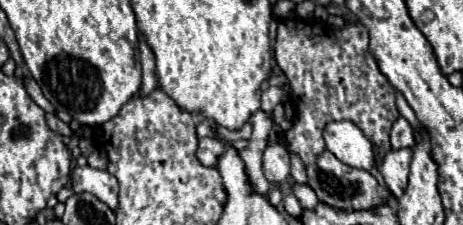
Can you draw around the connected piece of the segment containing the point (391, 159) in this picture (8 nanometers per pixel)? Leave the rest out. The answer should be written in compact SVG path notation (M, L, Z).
M400 148L400 150L390 150L382 156L380 162L380 172L384 176L386 186L390 192L400 198L404 194L404 188L408 184L408 168L412 160L412 148Z

